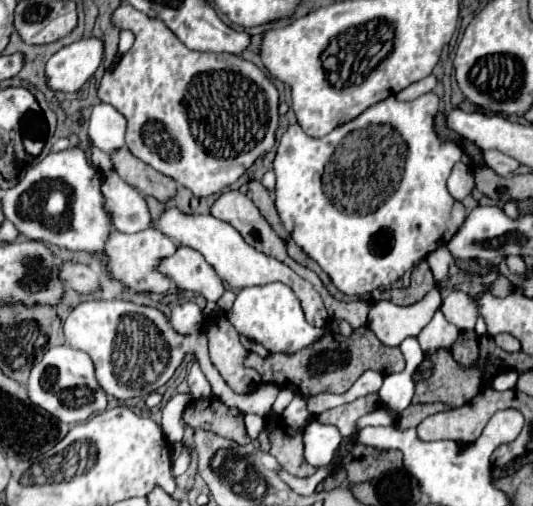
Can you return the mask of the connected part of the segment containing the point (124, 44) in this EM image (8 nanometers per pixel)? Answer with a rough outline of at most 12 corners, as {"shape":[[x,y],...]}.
{"shape":[[121,31],[119,51],[109,69],[115,69],[121,57],[133,45],[133,33]]}

